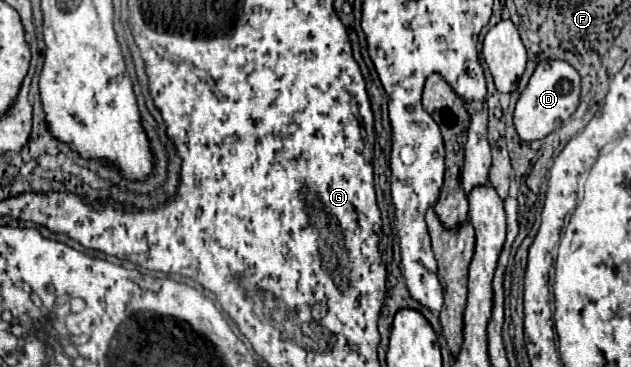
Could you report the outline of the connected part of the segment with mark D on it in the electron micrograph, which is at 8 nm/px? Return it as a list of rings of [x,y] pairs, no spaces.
[[[562,59],[542,61],[538,63],[534,75],[530,77],[528,87],[520,95],[514,109],[514,127],[522,141],[534,141],[546,137],[552,129],[560,127],[564,119],[568,119],[580,101],[580,75],[578,71]]]

